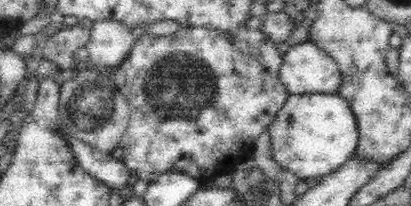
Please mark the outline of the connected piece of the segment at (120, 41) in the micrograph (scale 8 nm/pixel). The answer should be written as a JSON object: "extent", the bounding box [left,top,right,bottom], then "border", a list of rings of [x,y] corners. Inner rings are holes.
{"extent":[85,17,135,65],"border":[[[114,17],[93,19],[85,43],[89,57],[98,65],[117,65],[131,49],[135,37],[123,21]]]}

